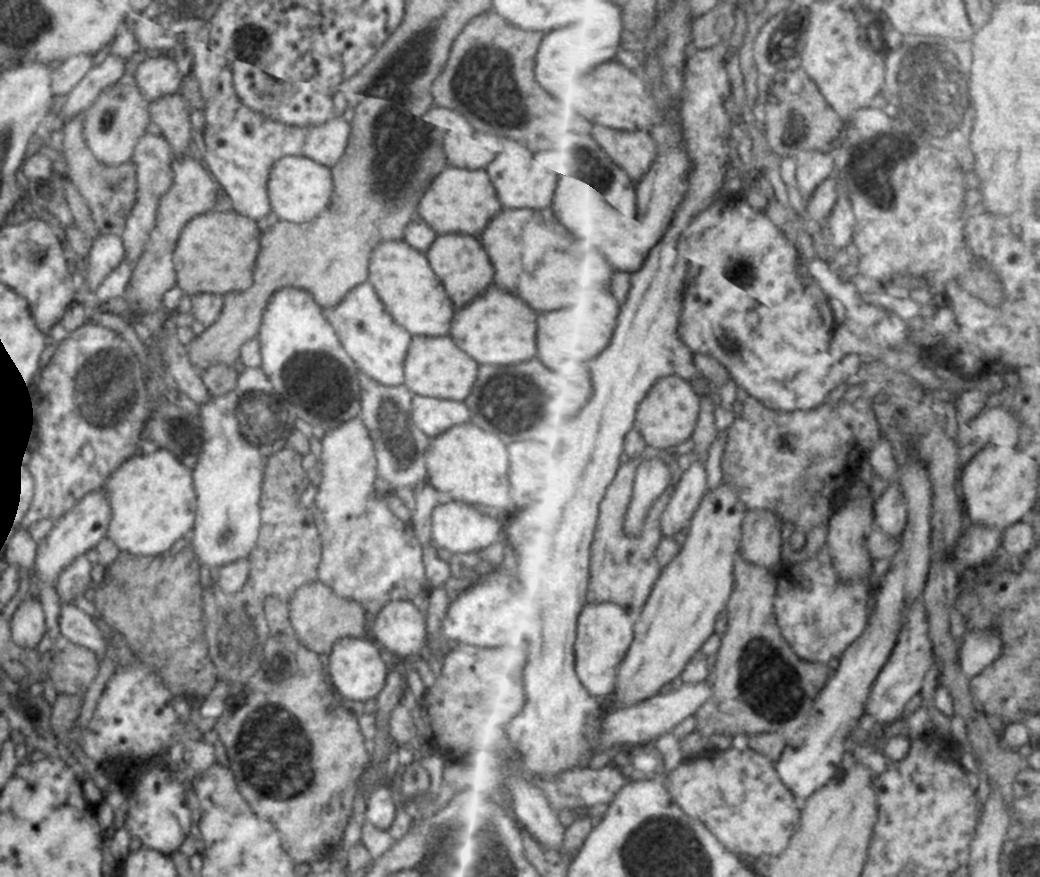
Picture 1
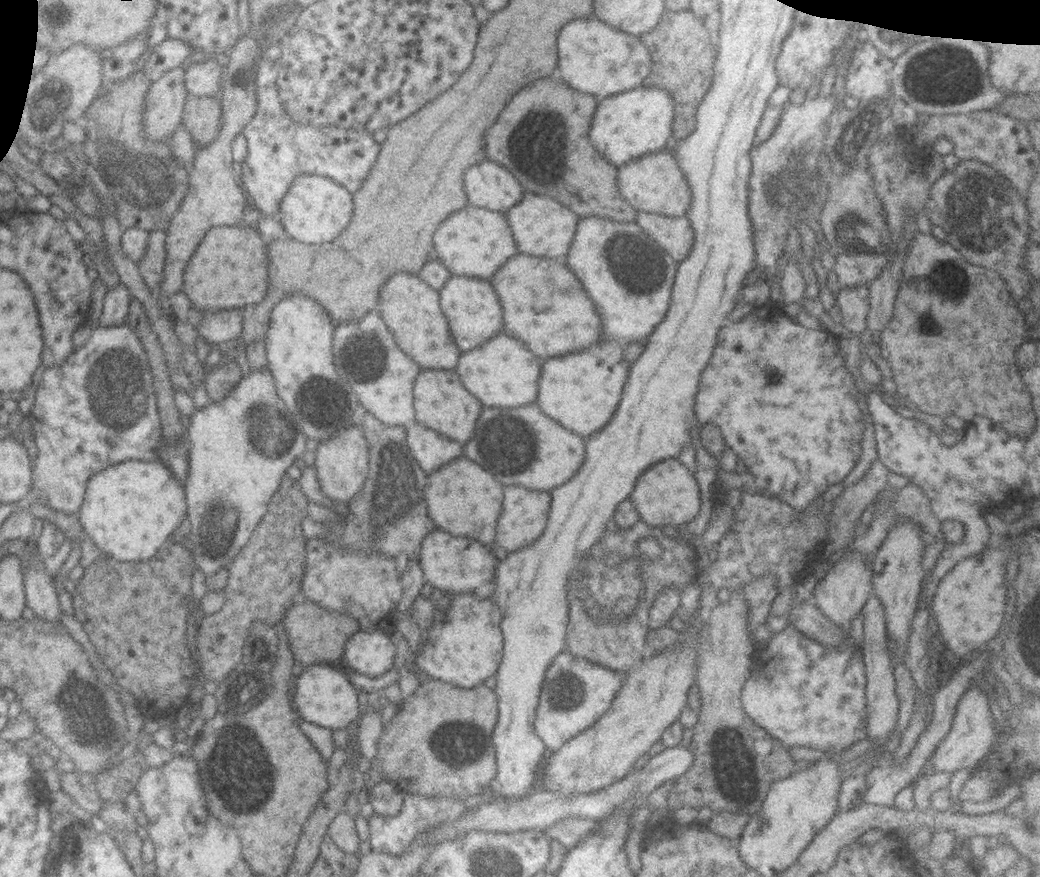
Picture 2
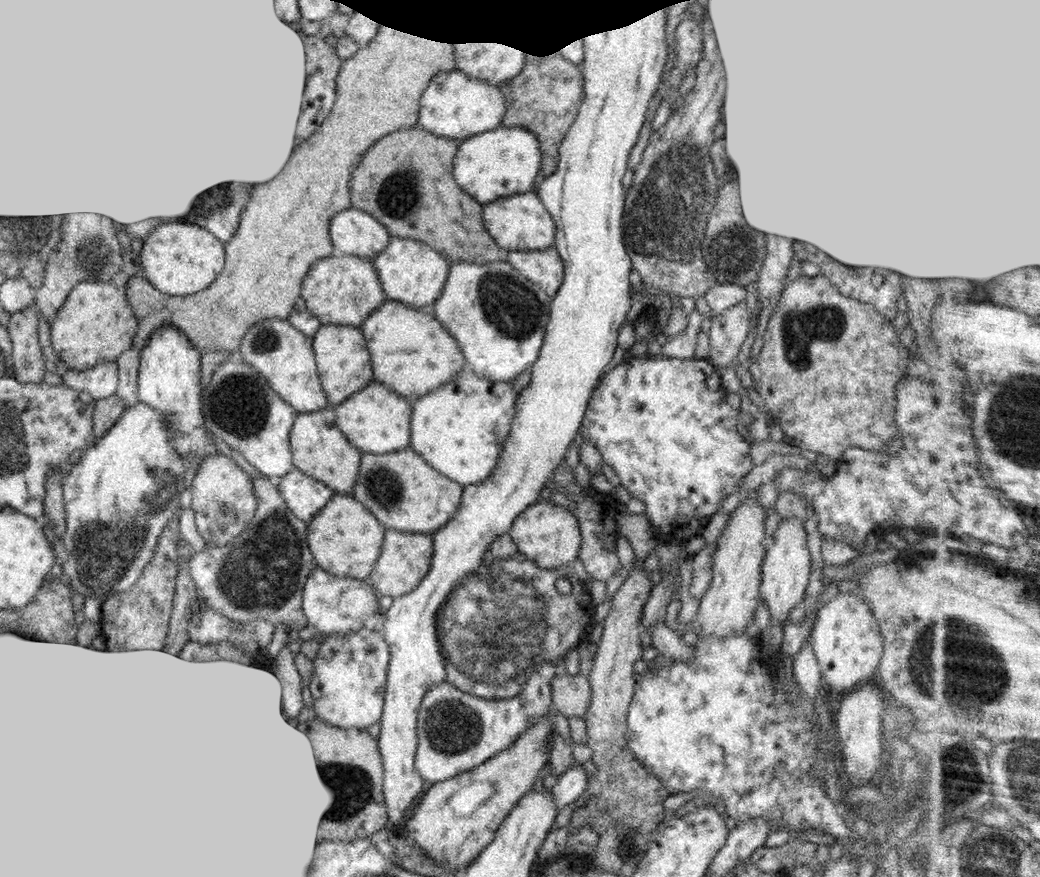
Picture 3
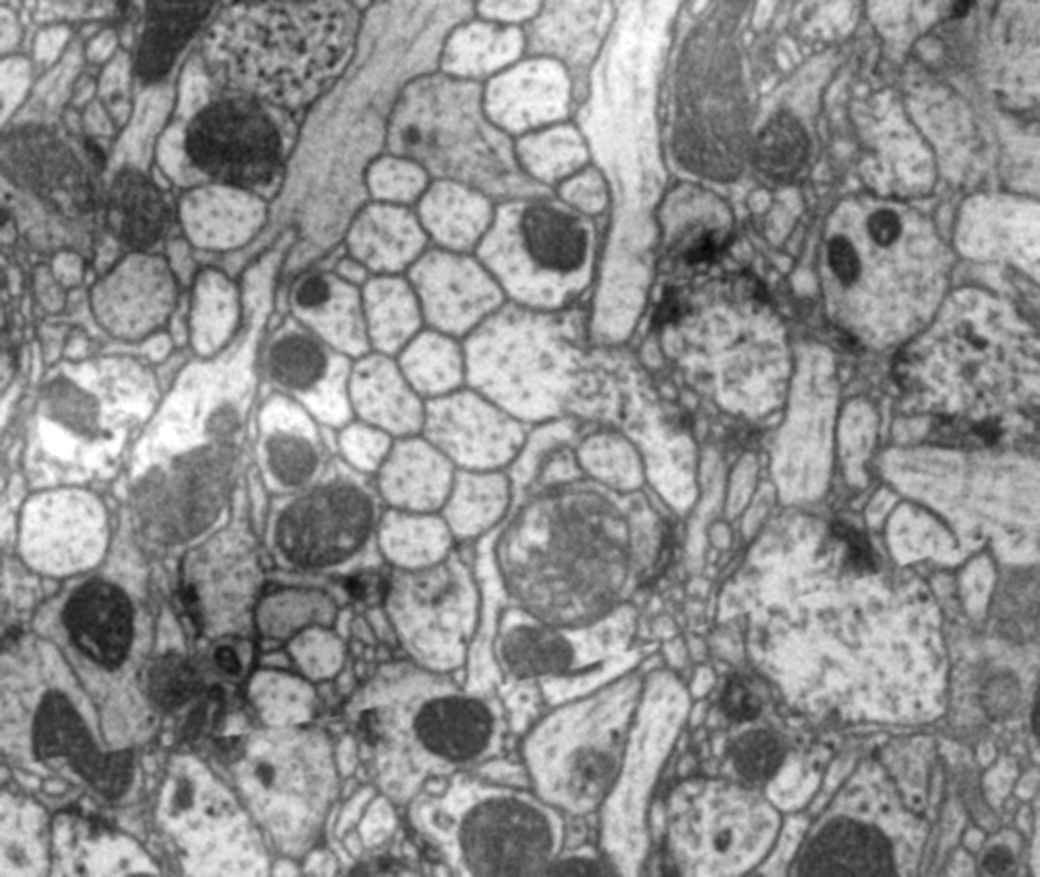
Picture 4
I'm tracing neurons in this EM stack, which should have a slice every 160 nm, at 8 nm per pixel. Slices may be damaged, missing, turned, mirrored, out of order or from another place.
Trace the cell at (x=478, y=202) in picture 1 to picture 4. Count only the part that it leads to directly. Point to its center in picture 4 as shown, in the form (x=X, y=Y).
(x=385, y=237)

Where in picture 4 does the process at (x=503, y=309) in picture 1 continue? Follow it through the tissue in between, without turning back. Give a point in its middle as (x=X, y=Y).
(x=432, y=364)

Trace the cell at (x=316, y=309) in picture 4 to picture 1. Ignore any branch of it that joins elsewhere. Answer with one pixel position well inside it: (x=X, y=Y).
(x=408, y=289)

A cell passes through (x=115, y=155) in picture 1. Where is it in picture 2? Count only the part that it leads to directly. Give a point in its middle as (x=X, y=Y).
(x=164, y=103)

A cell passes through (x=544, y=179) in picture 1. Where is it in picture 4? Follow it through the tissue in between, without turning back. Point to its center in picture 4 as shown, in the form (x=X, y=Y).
(x=456, y=216)

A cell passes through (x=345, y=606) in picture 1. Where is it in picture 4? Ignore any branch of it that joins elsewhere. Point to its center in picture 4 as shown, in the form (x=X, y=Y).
(x=279, y=616)

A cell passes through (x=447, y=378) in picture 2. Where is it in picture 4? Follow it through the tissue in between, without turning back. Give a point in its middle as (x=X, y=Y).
(x=380, y=395)

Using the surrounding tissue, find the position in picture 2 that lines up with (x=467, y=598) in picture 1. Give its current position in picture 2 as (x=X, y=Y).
(x=451, y=635)

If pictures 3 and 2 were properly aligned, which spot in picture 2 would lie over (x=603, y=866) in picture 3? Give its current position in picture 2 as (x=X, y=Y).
(x=713, y=829)

